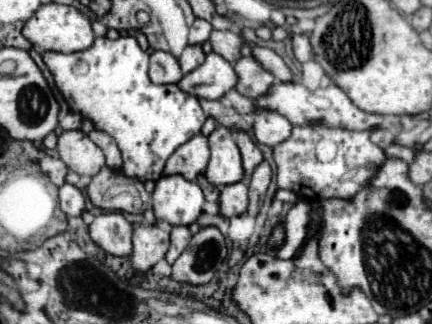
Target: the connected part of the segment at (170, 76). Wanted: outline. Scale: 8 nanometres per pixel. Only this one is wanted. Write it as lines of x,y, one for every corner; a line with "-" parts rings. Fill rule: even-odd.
154,51
150,55
150,81
158,85
178,83
182,79
182,71
178,59
166,51

